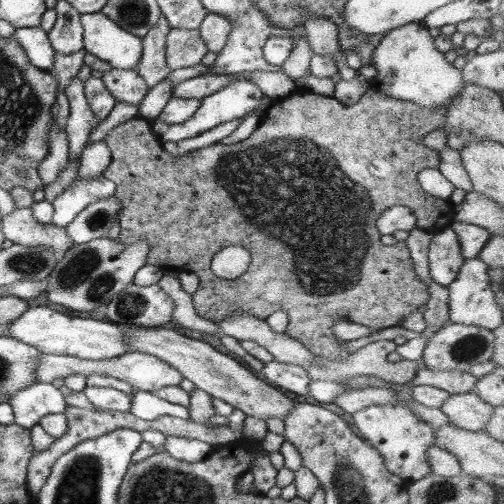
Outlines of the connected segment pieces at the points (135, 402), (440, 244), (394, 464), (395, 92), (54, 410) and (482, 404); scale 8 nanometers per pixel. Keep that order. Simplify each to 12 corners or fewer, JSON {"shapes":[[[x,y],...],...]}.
{"shapes":[[[136,392],[130,412],[142,420],[168,414],[190,419],[189,408],[150,392]],[[450,226],[428,245],[431,280],[454,282],[466,260]],[[402,404],[352,414],[389,472],[432,474],[433,428]],[[424,22],[389,30],[370,88],[447,108],[465,85]],[[33,384],[8,400],[13,423],[30,429],[62,414],[64,389]],[[474,392],[441,408],[452,425],[485,429],[495,409]]]}

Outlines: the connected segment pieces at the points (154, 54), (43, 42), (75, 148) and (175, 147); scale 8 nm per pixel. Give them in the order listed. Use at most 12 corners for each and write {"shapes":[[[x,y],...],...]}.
{"shapes":[[[162,15],[143,38],[136,72],[148,88],[168,78]],[[17,28],[17,43],[28,60],[49,72],[54,55],[48,36],[38,28]],[[83,83],[65,88],[70,106],[66,124],[69,158],[79,158],[99,126]],[[239,120],[178,142],[163,142],[172,156],[182,156],[219,143],[234,133]]]}

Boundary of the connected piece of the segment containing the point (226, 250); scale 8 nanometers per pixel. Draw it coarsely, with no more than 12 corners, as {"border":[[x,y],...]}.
{"border":[[240,245],[220,249],[211,271],[234,280],[246,272],[248,249]]}

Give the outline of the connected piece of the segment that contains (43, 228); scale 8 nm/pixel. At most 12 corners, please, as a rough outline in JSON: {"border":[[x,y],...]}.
{"border":[[31,207],[1,217],[5,238],[24,246],[52,246],[73,242],[65,227],[40,224]]}

